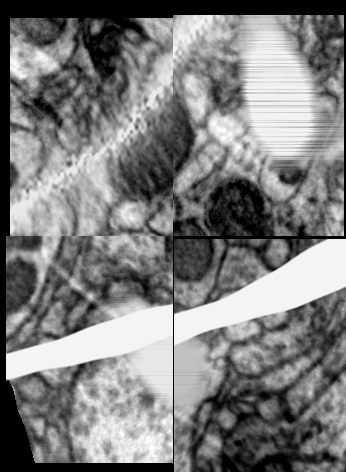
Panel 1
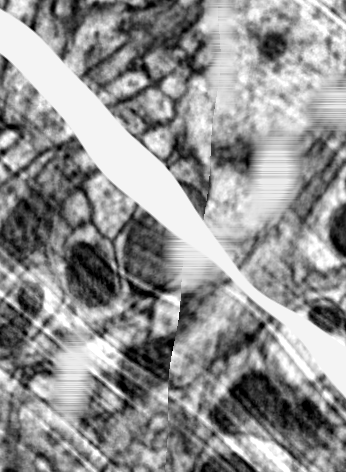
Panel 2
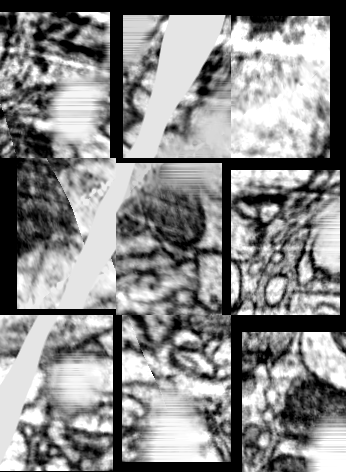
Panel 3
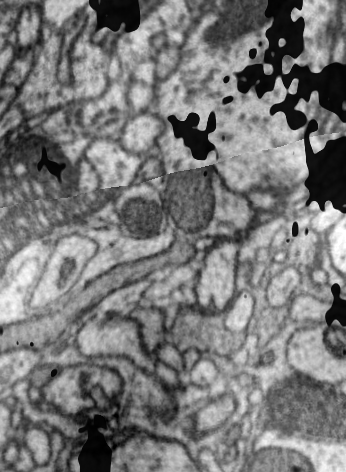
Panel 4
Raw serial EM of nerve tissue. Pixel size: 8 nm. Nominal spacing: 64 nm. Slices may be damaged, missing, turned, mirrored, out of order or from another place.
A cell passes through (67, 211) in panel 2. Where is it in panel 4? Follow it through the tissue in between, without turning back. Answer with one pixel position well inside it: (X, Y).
(87, 182)

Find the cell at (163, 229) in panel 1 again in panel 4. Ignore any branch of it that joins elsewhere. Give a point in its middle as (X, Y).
(217, 287)

